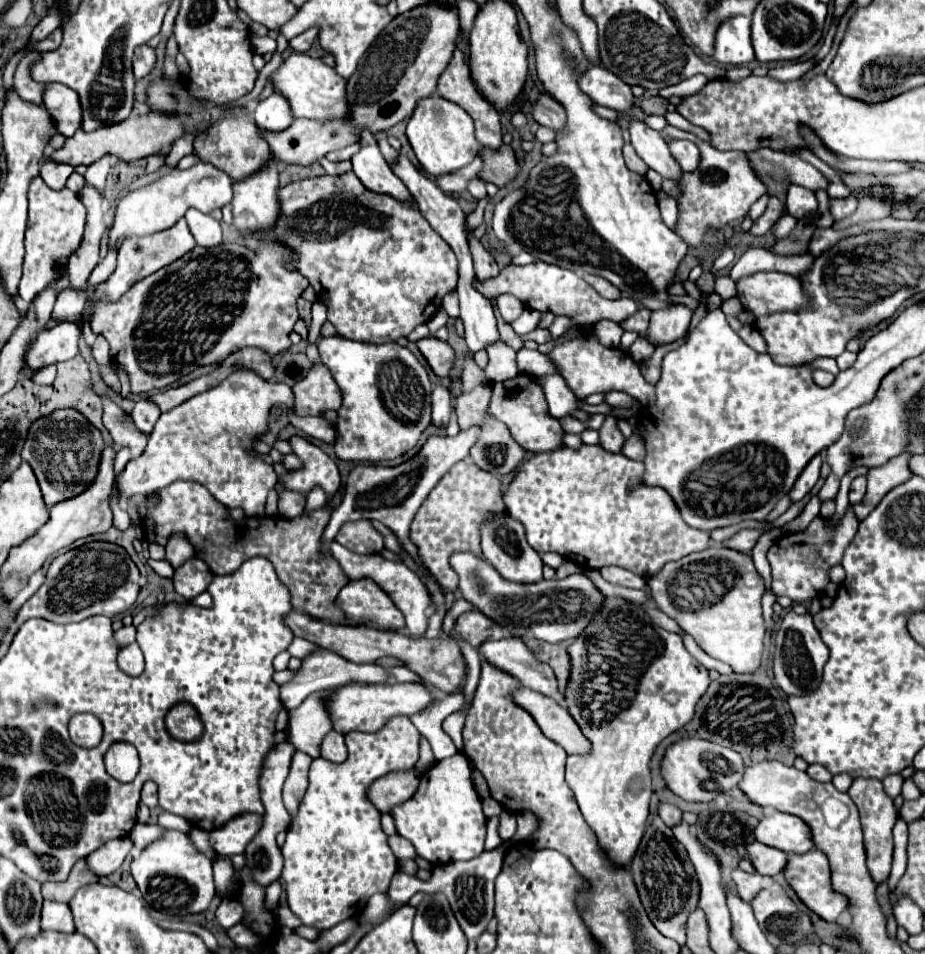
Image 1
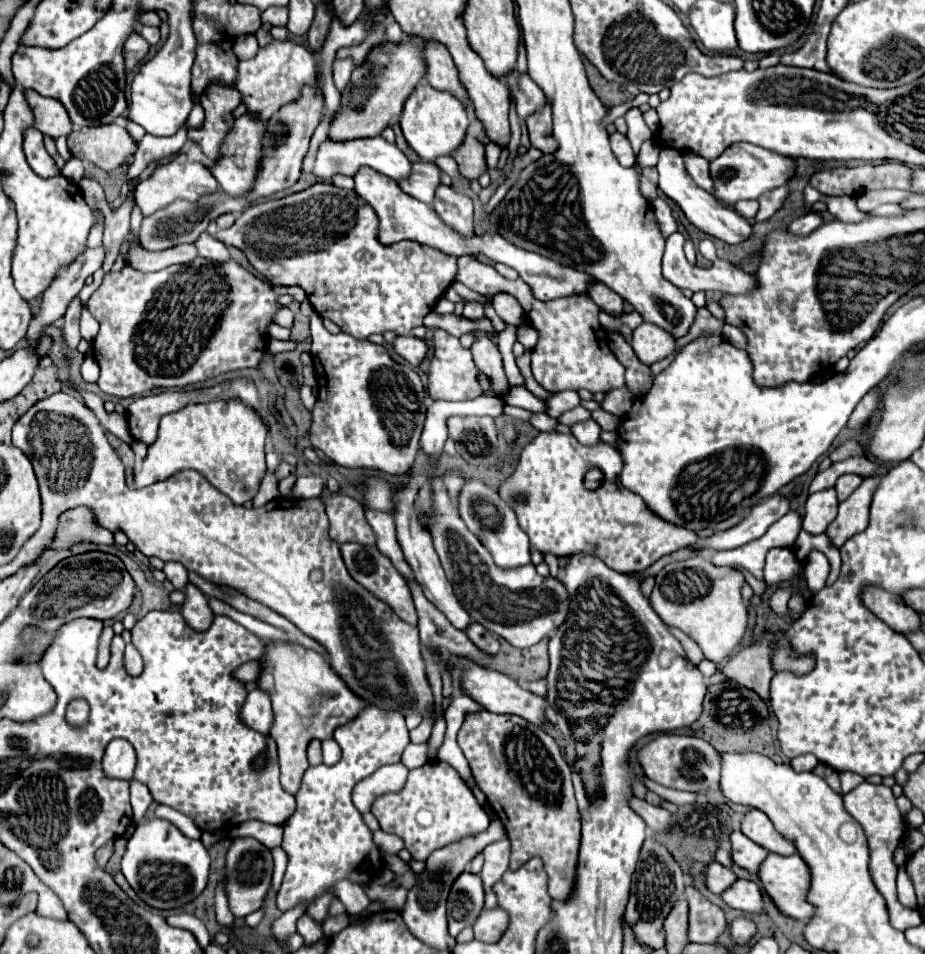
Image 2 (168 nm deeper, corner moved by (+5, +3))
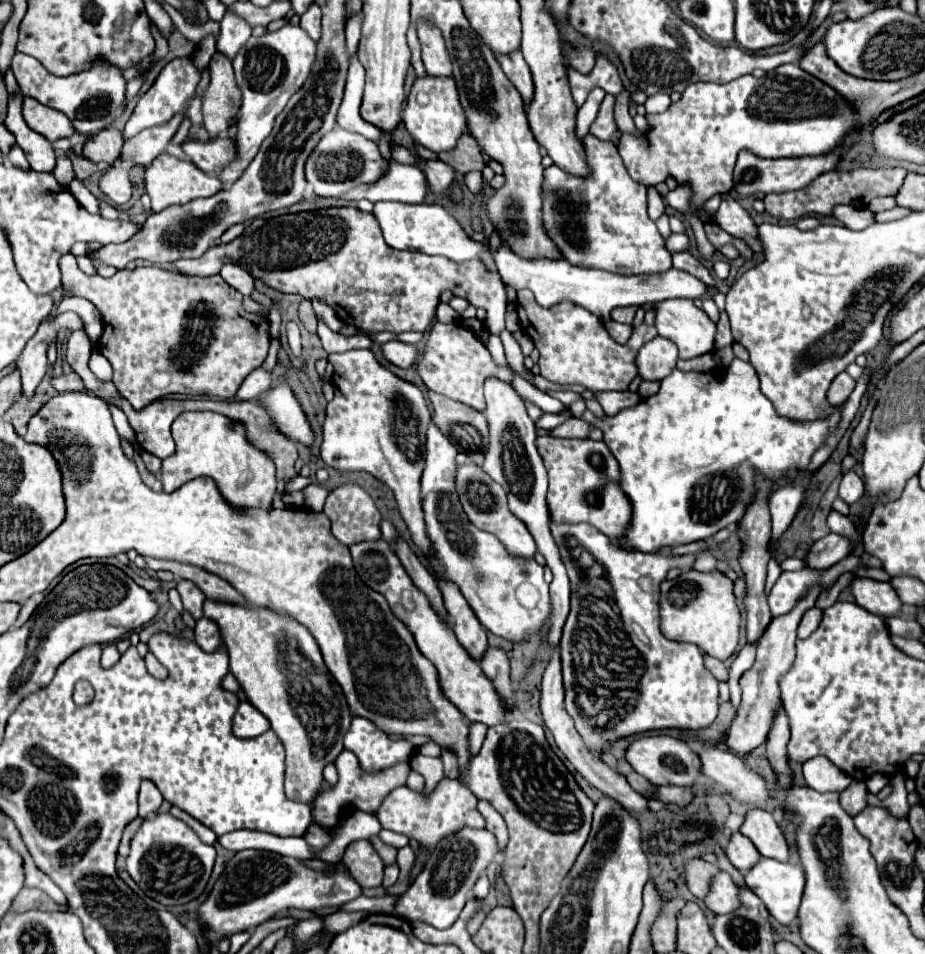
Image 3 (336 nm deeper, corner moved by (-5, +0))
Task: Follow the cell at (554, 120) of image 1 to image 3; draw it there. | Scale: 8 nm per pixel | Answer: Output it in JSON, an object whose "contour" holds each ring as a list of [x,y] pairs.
{"contour":[[[516,50],[516,52],[508,54],[508,56],[498,56],[498,62],[500,62],[504,74],[508,76],[508,80],[520,92],[524,104],[528,106],[530,100],[534,98],[534,80],[532,80],[532,72],[530,72],[526,60],[522,58],[522,52]]]}

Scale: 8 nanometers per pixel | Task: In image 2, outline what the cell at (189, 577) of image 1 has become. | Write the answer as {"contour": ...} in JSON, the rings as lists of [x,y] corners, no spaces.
{"contour":[[[188,585],[188,589],[184,589],[184,593],[186,593],[186,603],[182,605],[184,621],[194,631],[206,631],[214,621],[214,613],[208,605],[208,599],[204,599],[200,589],[192,589],[192,585]]]}

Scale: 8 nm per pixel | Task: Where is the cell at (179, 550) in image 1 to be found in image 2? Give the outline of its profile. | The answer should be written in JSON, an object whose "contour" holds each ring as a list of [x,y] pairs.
{"contour":[[[170,561],[170,563],[166,563],[164,573],[166,573],[166,579],[174,585],[176,591],[184,591],[184,587],[188,585],[188,571],[184,569],[184,565]]]}

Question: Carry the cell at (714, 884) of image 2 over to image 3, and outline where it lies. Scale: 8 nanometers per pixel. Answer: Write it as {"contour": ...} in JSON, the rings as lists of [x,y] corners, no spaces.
{"contour":[[[688,860],[686,862],[686,884],[696,898],[704,898],[710,892],[710,880],[720,872],[716,864],[704,860]]]}

